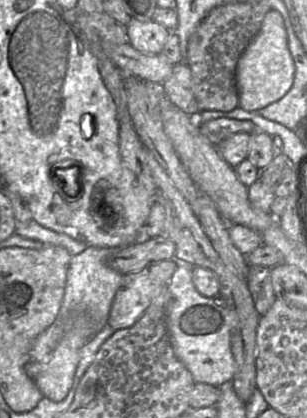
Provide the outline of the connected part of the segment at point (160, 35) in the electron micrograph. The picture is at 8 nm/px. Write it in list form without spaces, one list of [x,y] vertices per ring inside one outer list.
[[[134,17],[126,26],[128,42],[136,50],[153,55],[161,54],[170,32],[158,22],[139,21]]]

